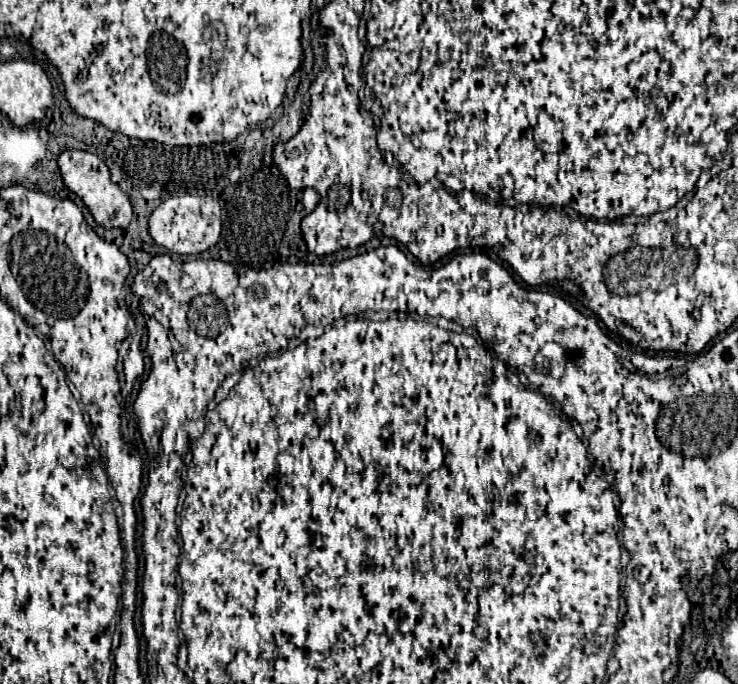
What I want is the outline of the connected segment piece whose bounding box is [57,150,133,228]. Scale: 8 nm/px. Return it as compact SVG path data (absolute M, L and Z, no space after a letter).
M65 150L57 158L57 164L59 164L65 186L85 202L85 206L89 208L91 216L95 218L99 226L103 228L127 228L129 226L131 216L133 216L129 196L121 192L121 188L115 182L111 182L109 168L99 156L91 152L83 152L83 150Z

